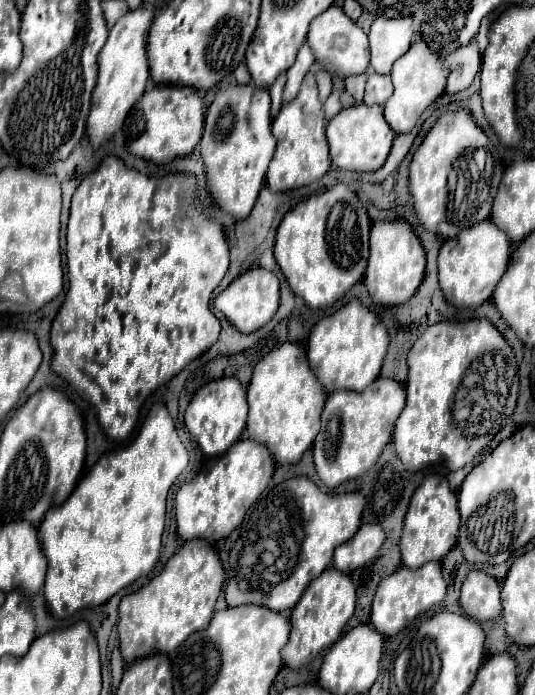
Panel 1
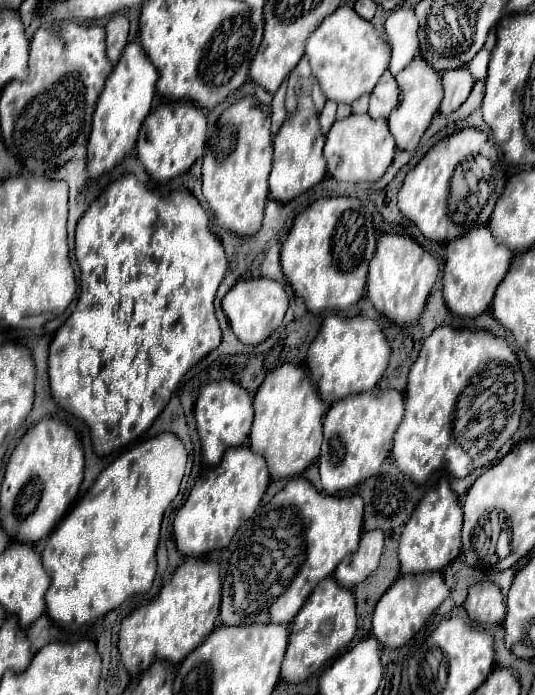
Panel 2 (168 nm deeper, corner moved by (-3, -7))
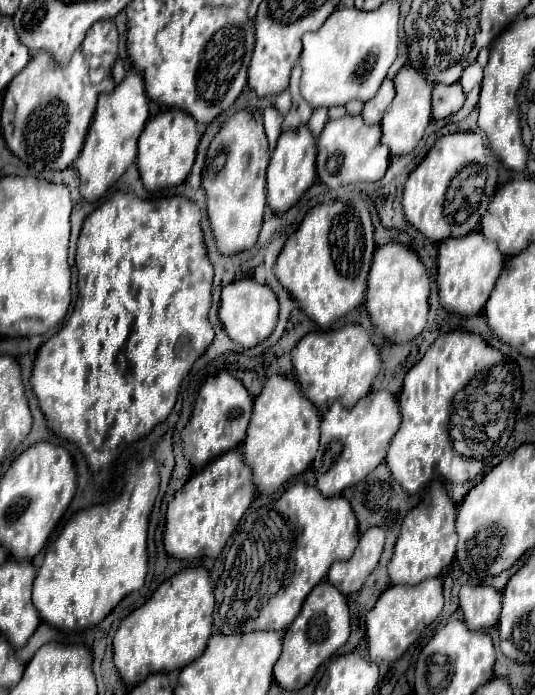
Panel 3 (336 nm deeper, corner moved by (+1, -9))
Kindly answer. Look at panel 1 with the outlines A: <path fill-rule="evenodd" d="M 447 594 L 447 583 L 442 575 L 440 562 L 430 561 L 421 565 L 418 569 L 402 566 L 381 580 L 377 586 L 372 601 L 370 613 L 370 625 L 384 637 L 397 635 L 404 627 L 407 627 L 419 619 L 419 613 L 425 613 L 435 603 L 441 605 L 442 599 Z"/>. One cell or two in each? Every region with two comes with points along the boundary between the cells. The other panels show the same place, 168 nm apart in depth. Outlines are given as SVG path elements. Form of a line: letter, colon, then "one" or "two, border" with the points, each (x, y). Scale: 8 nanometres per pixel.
A: one

